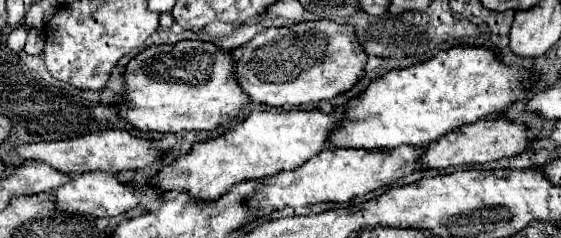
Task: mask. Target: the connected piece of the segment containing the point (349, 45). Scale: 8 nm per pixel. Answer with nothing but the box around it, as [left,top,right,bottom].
[236,20,368,108]

